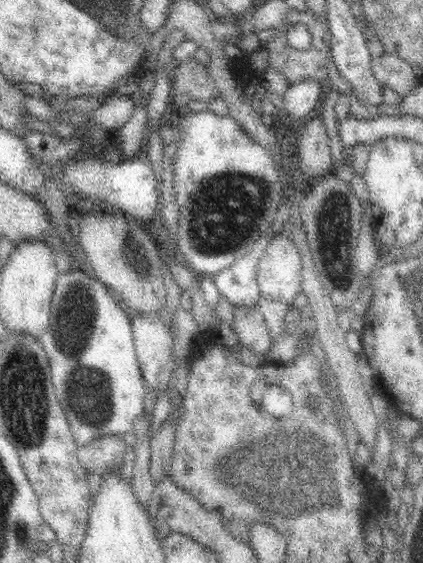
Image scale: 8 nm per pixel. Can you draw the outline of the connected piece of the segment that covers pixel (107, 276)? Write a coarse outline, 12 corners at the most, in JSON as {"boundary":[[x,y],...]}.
{"boundary":[[80,208],[77,247],[129,317],[163,309],[155,242],[129,216]]}

